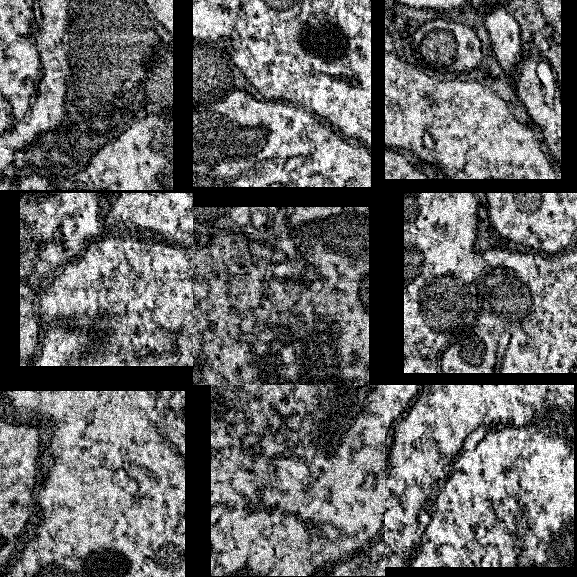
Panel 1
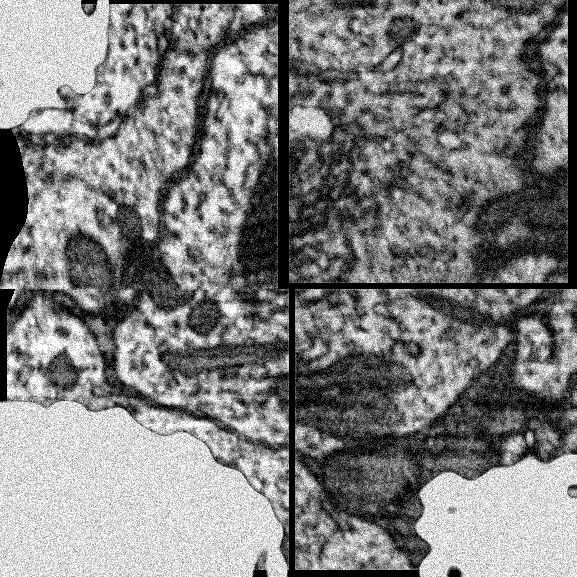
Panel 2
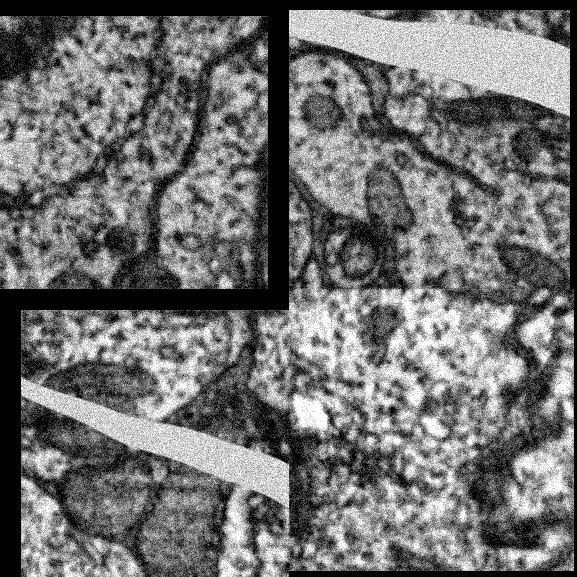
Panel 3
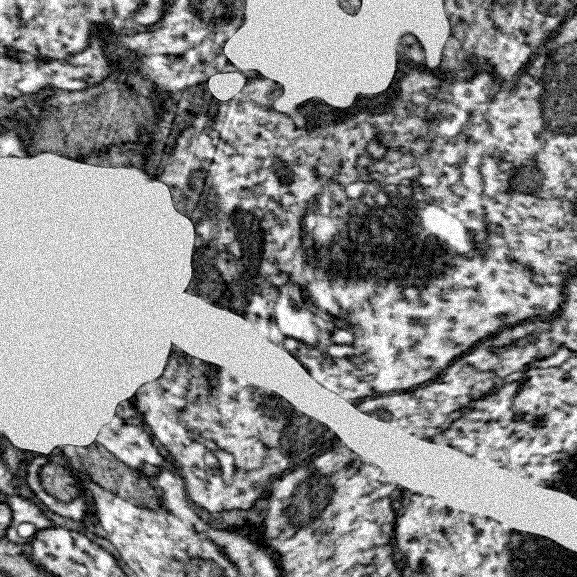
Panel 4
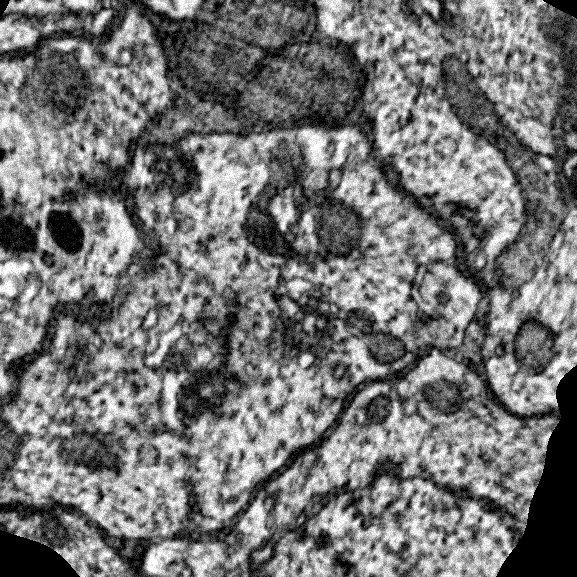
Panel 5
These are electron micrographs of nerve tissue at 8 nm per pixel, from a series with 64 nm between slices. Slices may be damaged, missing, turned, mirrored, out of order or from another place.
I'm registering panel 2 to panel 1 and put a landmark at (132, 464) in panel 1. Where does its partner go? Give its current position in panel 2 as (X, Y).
(447, 115)

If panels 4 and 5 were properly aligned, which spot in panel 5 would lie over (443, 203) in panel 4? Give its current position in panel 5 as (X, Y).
(151, 400)

